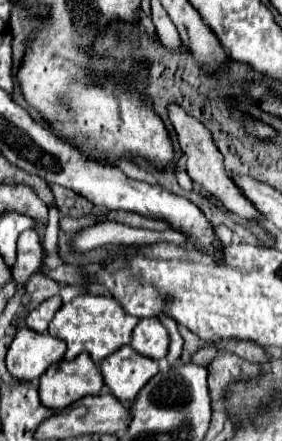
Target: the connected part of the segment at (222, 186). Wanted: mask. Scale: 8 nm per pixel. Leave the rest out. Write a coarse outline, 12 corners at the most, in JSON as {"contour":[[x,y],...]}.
{"contour":[[182,107],[170,121],[190,179],[258,225],[258,209],[226,173],[210,131]]}

